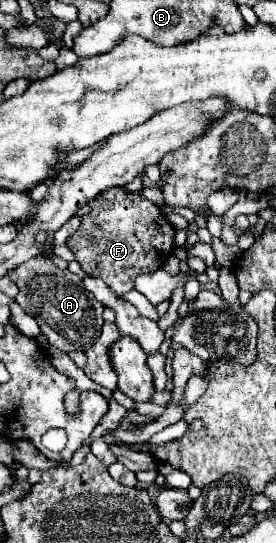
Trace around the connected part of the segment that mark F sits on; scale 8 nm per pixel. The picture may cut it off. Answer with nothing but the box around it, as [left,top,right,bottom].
[66,187,174,295]

